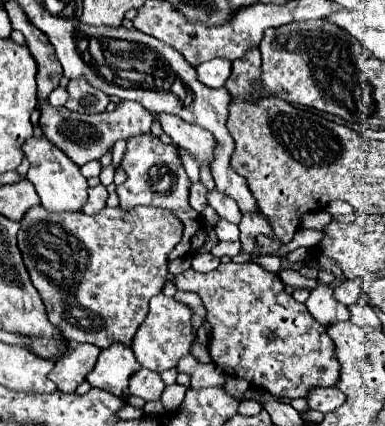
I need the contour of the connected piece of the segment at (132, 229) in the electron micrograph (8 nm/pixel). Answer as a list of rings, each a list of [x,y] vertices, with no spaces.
[[[32,207],[24,219],[20,221],[20,231],[18,231],[18,247],[22,251],[22,257],[24,257],[24,265],[30,273],[30,279],[32,279],[32,285],[38,289],[44,305],[46,305],[46,313],[48,313],[48,321],[52,325],[56,325],[62,333],[62,337],[66,337],[68,341],[76,341],[76,343],[94,343],[98,345],[100,349],[106,349],[110,347],[112,343],[116,341],[122,341],[126,345],[132,343],[132,337],[136,335],[136,329],[140,327],[140,323],[144,321],[146,313],[148,313],[148,305],[150,305],[150,299],[158,293],[162,293],[162,287],[168,279],[168,253],[180,243],[182,239],[182,223],[178,221],[178,217],[174,217],[174,213],[166,213],[166,209],[156,209],[156,207],[142,207],[142,209],[136,209],[134,213],[132,211],[124,211],[120,207],[112,209],[112,207],[106,207],[104,211],[100,211],[98,215],[90,217],[90,215],[84,215],[84,213],[48,213],[44,207]]]

